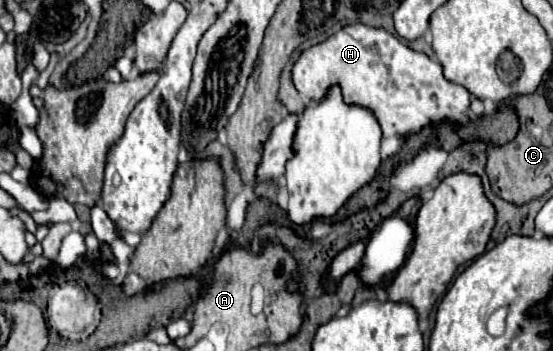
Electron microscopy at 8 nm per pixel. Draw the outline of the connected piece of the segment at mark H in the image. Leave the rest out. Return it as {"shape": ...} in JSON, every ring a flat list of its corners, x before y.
{"shape":[[349,24,325,42,301,52,291,70,293,84,301,98,319,102,325,90,337,82,349,104,369,108,387,134,413,134,427,124,443,120,465,124,468,121,469,92,443,76,443,66,427,54,411,50,383,28]]}

